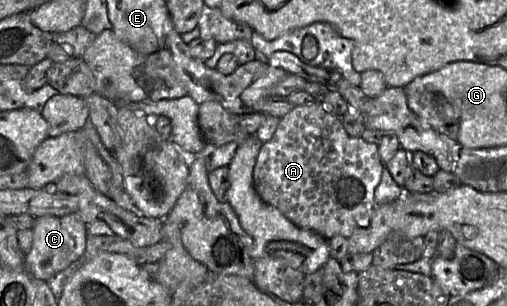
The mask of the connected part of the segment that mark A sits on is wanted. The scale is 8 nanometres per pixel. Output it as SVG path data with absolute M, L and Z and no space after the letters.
M315 101L311 104L295 106L288 114L280 118L273 137L269 141L264 142L260 148L253 168L253 184L263 202L277 208L288 220L299 228L314 231L327 240L332 239L336 235L349 238L356 229L367 227L370 224L372 213L376 207L374 191L380 182L384 168L378 145L368 143L362 137L350 136L343 127L342 118L327 111L322 102Z

